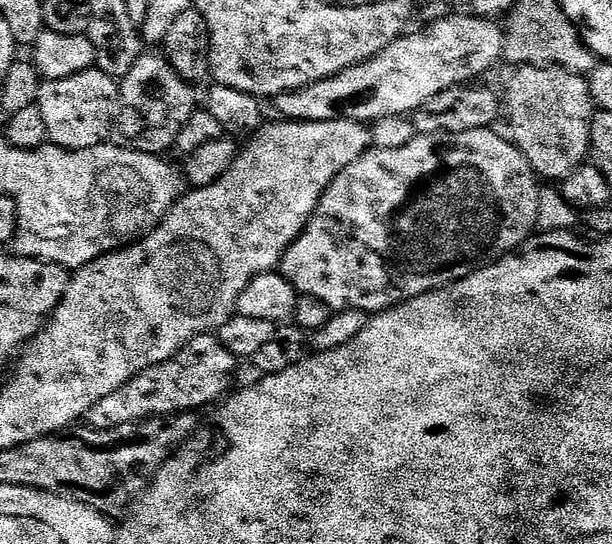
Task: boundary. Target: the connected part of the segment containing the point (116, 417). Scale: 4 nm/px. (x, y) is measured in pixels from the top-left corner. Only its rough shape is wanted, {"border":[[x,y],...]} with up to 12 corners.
{"border":[[198,338],[86,417],[111,431],[229,394],[238,359]]}

